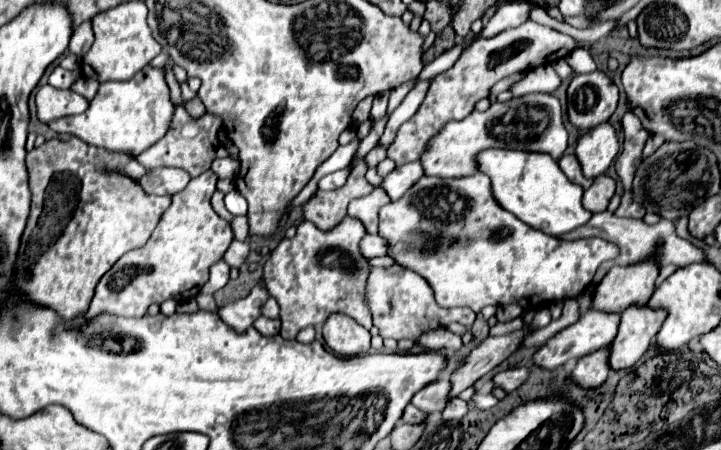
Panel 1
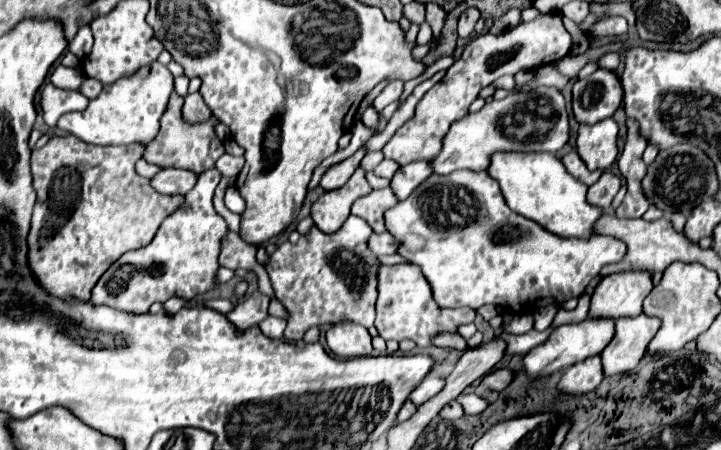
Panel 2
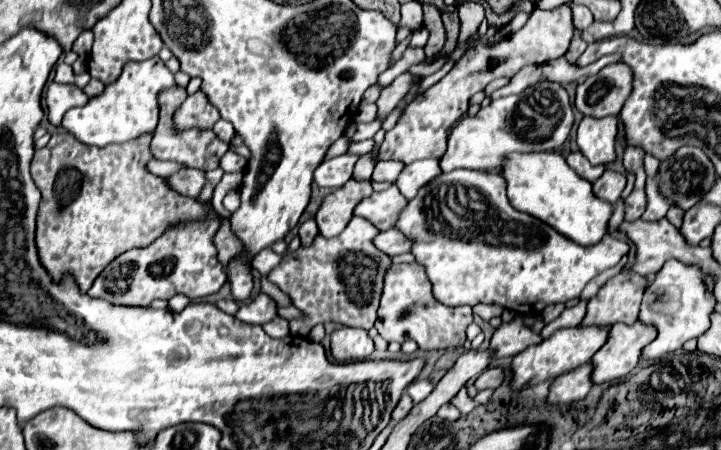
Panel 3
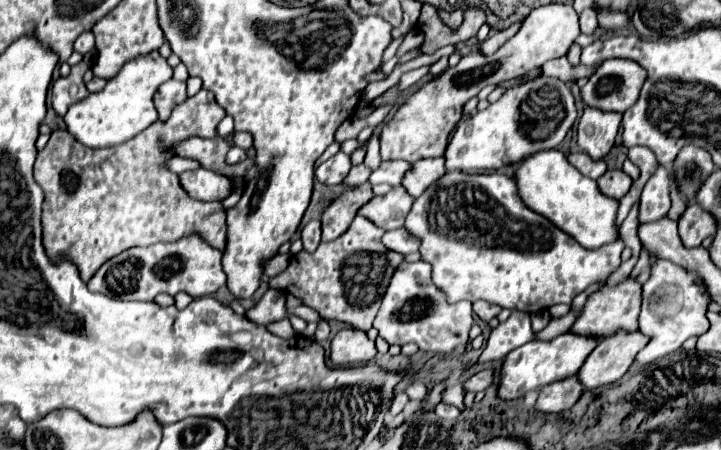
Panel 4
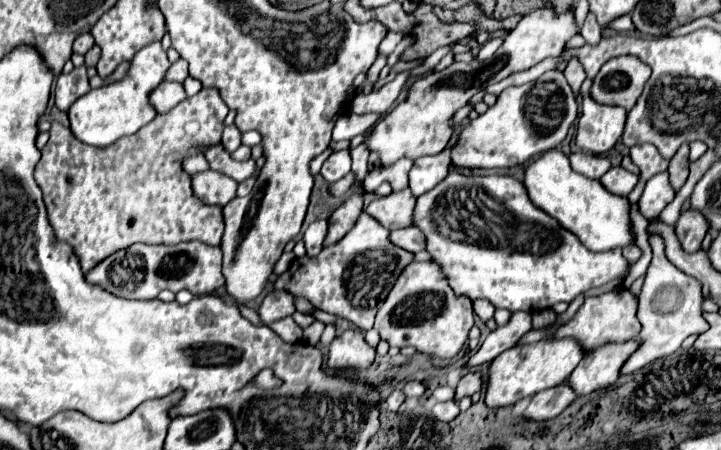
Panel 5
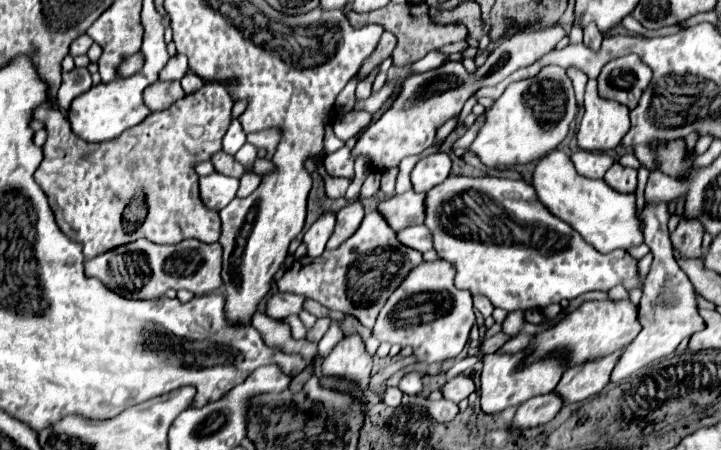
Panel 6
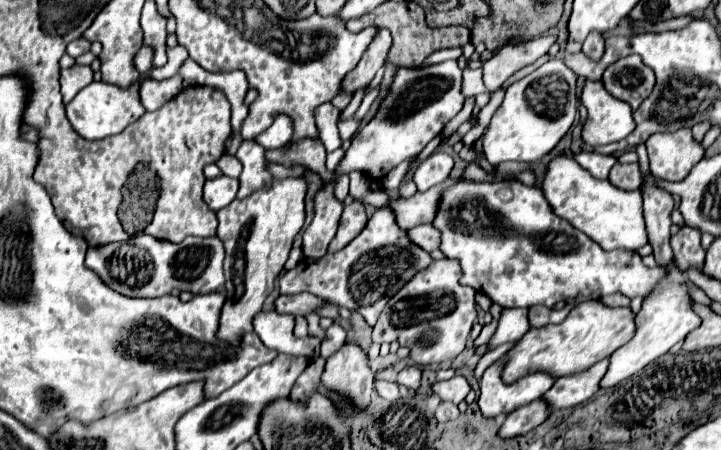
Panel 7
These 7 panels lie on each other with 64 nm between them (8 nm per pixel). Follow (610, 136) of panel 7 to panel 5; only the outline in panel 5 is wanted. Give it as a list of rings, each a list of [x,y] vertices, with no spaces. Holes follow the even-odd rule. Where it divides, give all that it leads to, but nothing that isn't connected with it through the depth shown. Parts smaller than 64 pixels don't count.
[[[584,80],[582,84],[582,118],[578,122],[576,146],[584,152],[604,154],[614,148],[620,140],[626,124],[626,110],[620,106],[604,106],[596,104],[592,96],[588,96],[592,80]]]

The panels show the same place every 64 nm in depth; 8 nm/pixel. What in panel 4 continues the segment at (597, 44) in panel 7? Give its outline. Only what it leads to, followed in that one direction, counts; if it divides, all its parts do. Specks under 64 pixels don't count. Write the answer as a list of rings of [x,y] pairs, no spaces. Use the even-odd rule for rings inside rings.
[[[588,8],[580,14],[580,28],[582,28],[582,34],[586,34],[586,36],[592,36],[598,30],[598,18],[592,8]]]

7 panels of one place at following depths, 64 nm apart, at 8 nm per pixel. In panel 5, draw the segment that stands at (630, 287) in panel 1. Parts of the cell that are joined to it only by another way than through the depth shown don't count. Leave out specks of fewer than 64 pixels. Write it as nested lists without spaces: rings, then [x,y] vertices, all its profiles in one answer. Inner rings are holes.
[[[624,290],[622,294],[606,292],[596,298],[586,298],[584,304],[574,314],[574,318],[562,324],[552,338],[554,340],[572,338],[580,344],[584,354],[588,354],[592,348],[598,348],[598,344],[622,344],[624,340],[634,340],[642,330],[636,318],[636,310],[638,310],[638,300],[628,290]]]

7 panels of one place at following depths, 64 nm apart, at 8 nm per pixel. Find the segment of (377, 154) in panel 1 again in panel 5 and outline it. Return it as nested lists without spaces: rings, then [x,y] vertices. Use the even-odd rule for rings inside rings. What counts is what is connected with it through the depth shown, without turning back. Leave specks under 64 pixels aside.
[[[350,172],[348,176],[340,178],[338,182],[328,184],[328,192],[330,192],[332,196],[344,196],[344,194],[346,194],[346,192],[352,188],[352,184],[354,184],[354,174]]]

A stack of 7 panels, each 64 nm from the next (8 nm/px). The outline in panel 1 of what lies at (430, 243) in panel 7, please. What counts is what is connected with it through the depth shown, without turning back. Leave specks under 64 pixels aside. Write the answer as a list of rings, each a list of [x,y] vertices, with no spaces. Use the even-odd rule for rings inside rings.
[[[368,234],[368,236],[364,236],[362,242],[360,242],[360,250],[364,252],[366,258],[384,256],[384,254],[388,254],[388,242],[386,242],[382,236],[378,236],[378,234],[374,234],[374,236]]]

